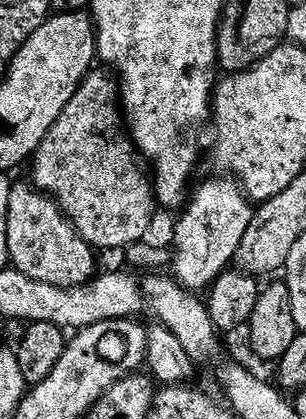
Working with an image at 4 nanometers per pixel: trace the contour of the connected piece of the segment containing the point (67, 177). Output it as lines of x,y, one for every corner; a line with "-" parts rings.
90,71
81,89
67,102
63,114
59,114
31,157
32,187
57,201
90,249
125,250
140,243
170,249
176,243
174,213
155,207
147,172
145,177
144,170
135,161
121,160
125,156
117,145
121,136
109,125
117,116
112,108
115,80
110,76

